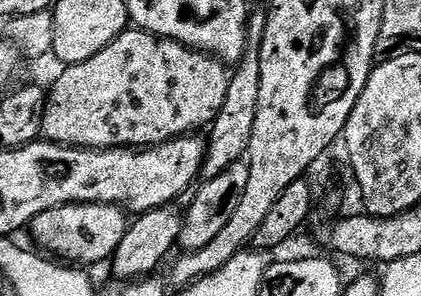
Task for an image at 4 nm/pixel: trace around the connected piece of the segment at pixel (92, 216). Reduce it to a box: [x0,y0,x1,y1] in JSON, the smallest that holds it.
[27,202,129,268]

